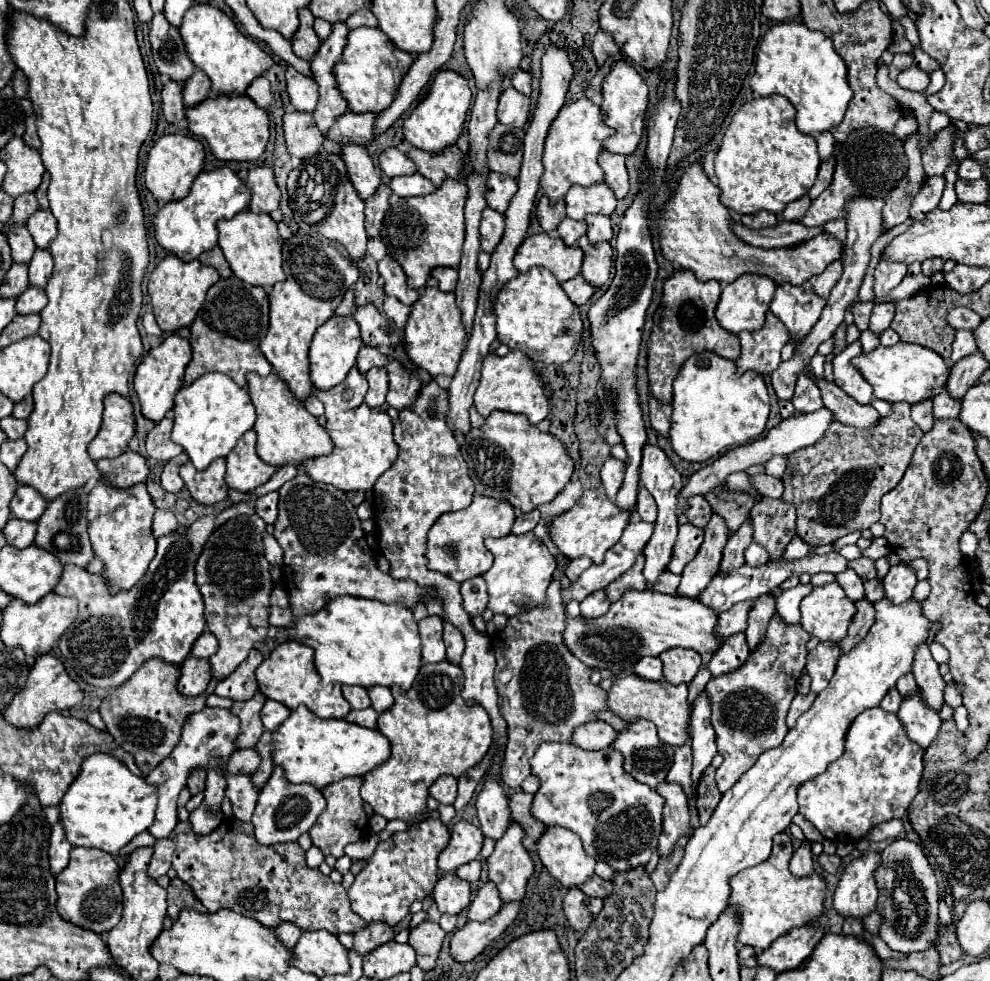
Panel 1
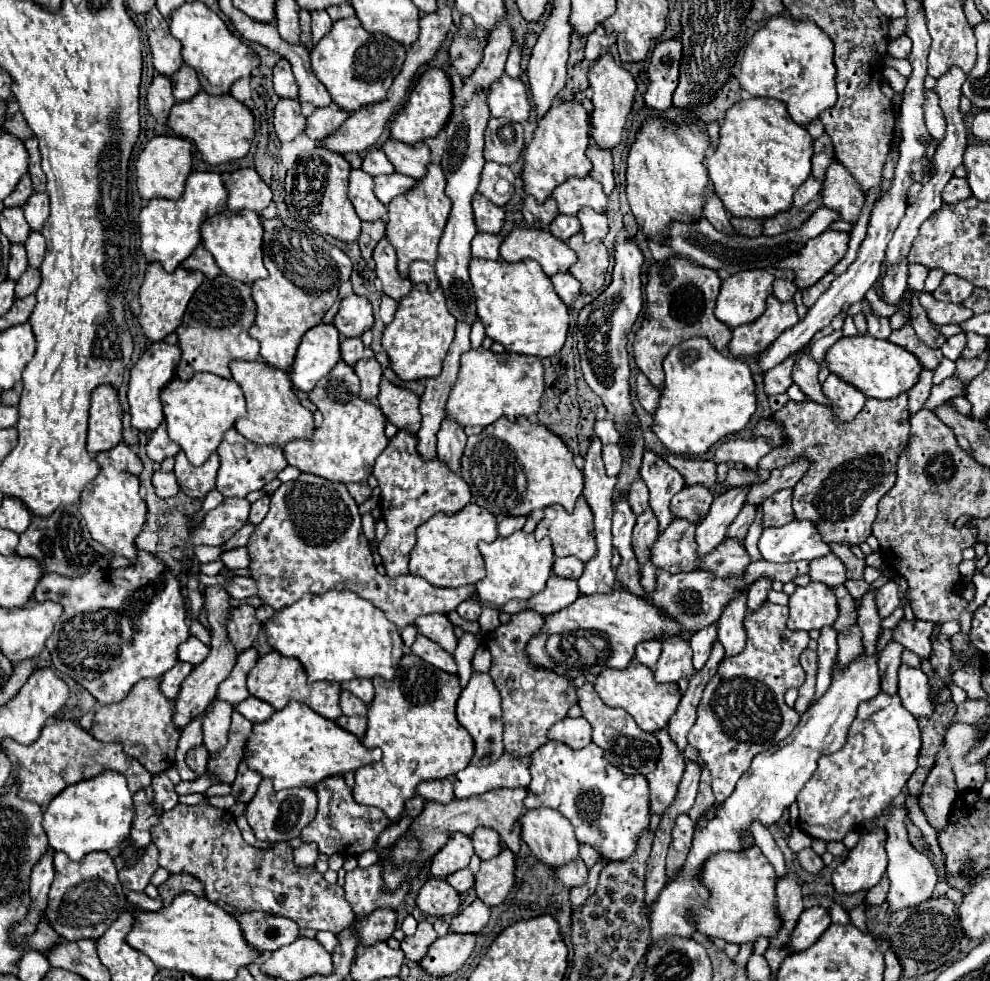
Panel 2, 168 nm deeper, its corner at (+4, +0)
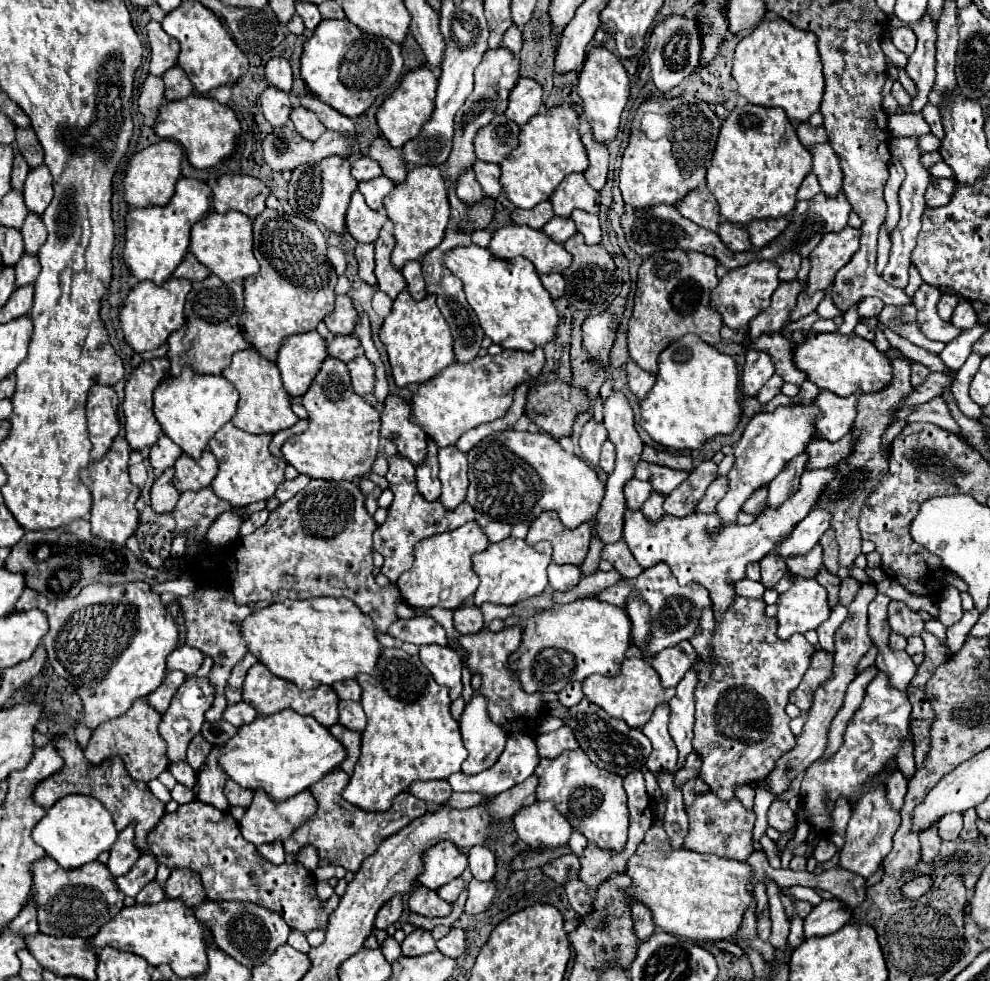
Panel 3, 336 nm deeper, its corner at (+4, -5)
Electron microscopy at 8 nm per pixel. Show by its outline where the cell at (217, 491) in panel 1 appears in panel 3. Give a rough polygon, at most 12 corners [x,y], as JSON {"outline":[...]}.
{"outline":[[210,450],[194,460],[182,454],[176,460],[176,490],[210,486],[218,462]]}

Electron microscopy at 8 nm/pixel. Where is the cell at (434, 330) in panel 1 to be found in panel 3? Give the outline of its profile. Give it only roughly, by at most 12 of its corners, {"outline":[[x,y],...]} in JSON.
{"outline":[[420,262],[384,318],[396,386],[426,382],[454,362],[452,336]]}

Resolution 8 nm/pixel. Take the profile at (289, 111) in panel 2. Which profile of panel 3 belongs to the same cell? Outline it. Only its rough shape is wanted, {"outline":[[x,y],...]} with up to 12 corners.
{"outline":[[268,86],[260,94],[266,120],[282,128],[292,112],[290,94]]}

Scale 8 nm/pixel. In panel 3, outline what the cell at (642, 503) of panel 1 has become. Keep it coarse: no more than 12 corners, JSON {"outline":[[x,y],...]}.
{"outline":[[630,478],[624,484],[628,508],[636,510],[648,498],[652,486]]}

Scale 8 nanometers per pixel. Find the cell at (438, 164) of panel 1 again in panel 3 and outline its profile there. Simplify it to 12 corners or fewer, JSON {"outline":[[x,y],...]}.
{"outline":[[378,136],[368,156],[392,182],[404,182],[406,164],[400,148]]}

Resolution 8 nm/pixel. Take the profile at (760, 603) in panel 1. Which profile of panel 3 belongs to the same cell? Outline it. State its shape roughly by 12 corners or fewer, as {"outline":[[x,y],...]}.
{"outline":[[776,552],[760,560],[762,584],[772,588],[788,574],[784,560]]}

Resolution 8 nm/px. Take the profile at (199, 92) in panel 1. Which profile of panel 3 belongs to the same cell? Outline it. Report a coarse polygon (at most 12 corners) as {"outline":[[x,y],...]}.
{"outline":[[172,66],[162,76],[166,100],[194,92],[188,74]]}

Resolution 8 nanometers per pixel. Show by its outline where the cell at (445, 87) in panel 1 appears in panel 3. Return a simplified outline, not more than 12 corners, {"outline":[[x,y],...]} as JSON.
{"outline":[[426,66],[406,72],[376,124],[402,148],[432,116],[438,80]]}

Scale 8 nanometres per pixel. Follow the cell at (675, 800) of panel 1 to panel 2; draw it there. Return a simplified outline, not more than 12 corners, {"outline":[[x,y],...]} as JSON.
{"outline":[[666,729],[650,783],[650,809],[662,817],[672,805],[684,757]]}

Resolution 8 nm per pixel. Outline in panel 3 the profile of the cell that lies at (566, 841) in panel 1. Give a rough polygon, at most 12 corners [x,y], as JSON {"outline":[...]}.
{"outline":[[552,802],[514,816],[516,834],[532,848],[558,848],[572,834]]}

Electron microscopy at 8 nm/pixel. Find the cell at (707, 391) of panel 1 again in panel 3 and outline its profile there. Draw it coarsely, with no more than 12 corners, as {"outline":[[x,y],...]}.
{"outline":[[696,334],[658,356],[640,426],[694,450],[740,420],[736,362]]}

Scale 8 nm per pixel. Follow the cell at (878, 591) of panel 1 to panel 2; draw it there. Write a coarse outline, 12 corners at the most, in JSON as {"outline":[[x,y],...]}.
{"outline":[[864,579],[848,581],[846,589],[854,599],[862,599],[870,589]]}

